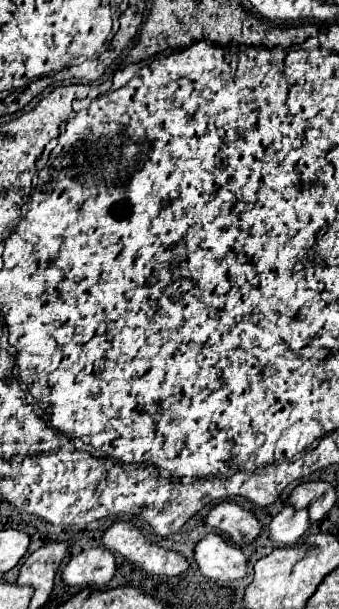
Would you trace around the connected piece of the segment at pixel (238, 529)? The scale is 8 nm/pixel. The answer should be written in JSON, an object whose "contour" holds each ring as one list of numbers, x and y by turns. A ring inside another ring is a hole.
{"contour":[[221,501,215,505,205,523,227,533,235,543,253,543,261,535,261,523,257,517,233,501]]}

